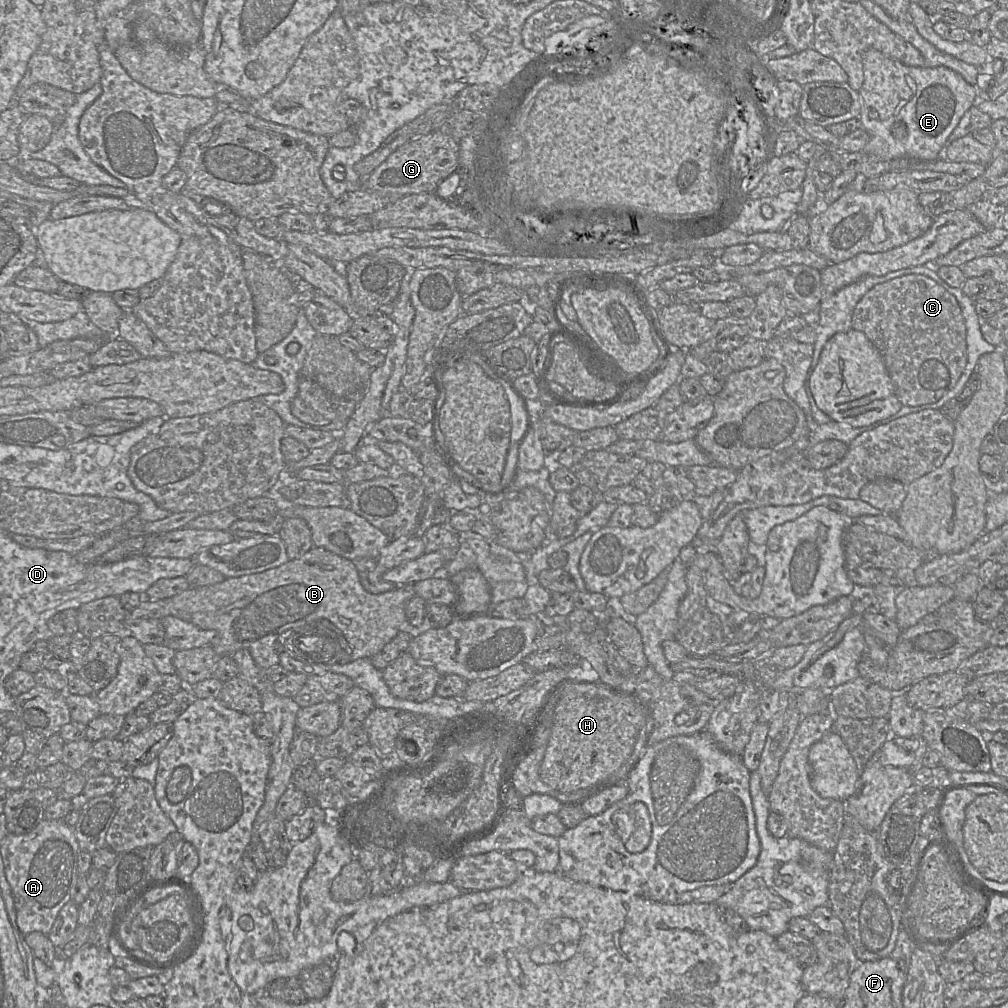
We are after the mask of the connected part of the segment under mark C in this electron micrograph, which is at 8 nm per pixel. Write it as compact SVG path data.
M908 274L875 285L855 306L852 328L863 332L881 353L903 406L938 401L956 385L966 367L966 325L959 303L944 287L927 276Z

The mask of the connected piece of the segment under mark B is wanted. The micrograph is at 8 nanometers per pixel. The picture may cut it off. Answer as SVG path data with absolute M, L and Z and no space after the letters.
M312 547L308 552L306 552L301 557L296 559L289 559L286 563L282 564L281 566L266 570L264 572L240 577L226 578L224 581L220 583L209 586L190 588L182 592L181 594L175 595L170 598L164 598L159 600L143 599L141 603L133 611L130 612L130 616L133 618L160 620L167 616L174 616L184 621L190 622L204 630L214 630L215 637L212 640L211 646L219 657L232 656L239 649L247 649L250 652L253 660L262 669L267 669L273 665L280 664L280 658L277 653L277 647L284 647L284 652L290 654L292 657L300 657L300 644L305 646L307 649L317 650L318 652L320 652L320 655L318 656L325 656L324 654L328 655L329 645L326 645L326 643L321 643L319 641L316 642L317 638L320 639L320 621L326 620L331 622L337 628L339 628L343 632L343 635L346 639L341 644L341 661L335 663L341 665L352 662L359 658L372 658L380 650L382 650L382 648L387 643L389 643L401 630L403 630L403 625L405 625L405 623L408 621L406 617L406 605L413 596L415 596L415 592L412 584L399 585L397 586L397 588L381 594L369 593L362 586L359 573L352 560L339 556L321 547Z

